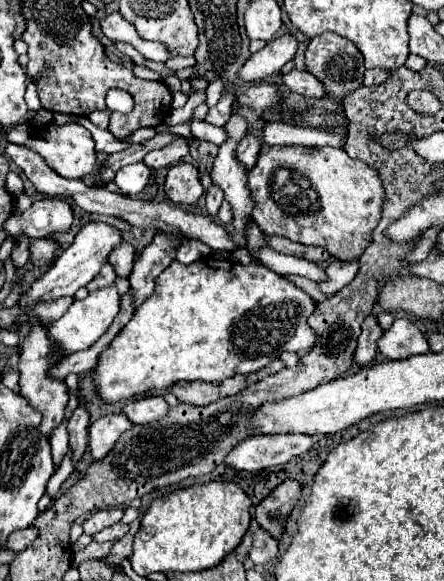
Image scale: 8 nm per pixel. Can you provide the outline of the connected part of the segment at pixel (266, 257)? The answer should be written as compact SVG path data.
M259 248L257 252L249 252L249 256L279 276L303 276L317 284L327 280L325 270L319 264L309 262L305 258L285 256L285 254L273 252L271 248Z

